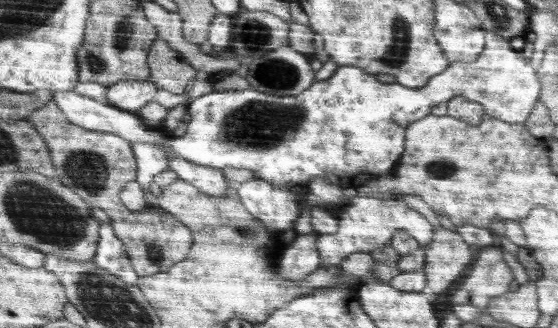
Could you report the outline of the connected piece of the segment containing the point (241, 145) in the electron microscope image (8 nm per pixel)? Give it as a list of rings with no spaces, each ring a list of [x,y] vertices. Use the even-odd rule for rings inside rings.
[[[492,32],[487,38],[487,48],[485,52],[477,58],[477,61],[473,62],[454,62],[448,65],[448,68],[444,70],[443,73],[436,74],[435,77],[429,80],[428,84],[422,86],[421,88],[413,88],[403,86],[401,83],[381,83],[376,77],[375,74],[369,74],[368,71],[361,70],[357,66],[341,66],[328,78],[327,81],[315,81],[307,90],[300,92],[297,96],[285,96],[285,97],[276,97],[275,95],[265,94],[264,92],[259,92],[255,88],[245,88],[243,90],[228,90],[228,91],[213,91],[209,94],[197,97],[187,104],[188,112],[191,115],[191,120],[187,123],[187,132],[183,137],[177,137],[174,135],[168,135],[166,140],[162,142],[131,142],[134,148],[134,154],[136,155],[136,163],[139,169],[136,173],[136,181],[141,185],[141,189],[145,192],[145,203],[147,209],[150,208],[160,208],[158,203],[158,198],[154,195],[150,189],[150,183],[153,180],[153,177],[163,170],[168,168],[168,158],[166,157],[166,152],[162,150],[163,147],[171,147],[174,150],[174,155],[179,155],[189,162],[194,162],[195,164],[200,164],[203,166],[215,167],[218,169],[223,169],[225,166],[231,166],[231,168],[247,168],[247,170],[252,170],[257,174],[257,179],[264,180],[263,182],[269,182],[273,186],[277,186],[279,190],[283,192],[288,192],[290,197],[297,202],[298,206],[303,206],[297,200],[301,196],[305,196],[306,193],[309,193],[309,182],[312,178],[323,177],[327,182],[335,184],[341,188],[359,188],[361,184],[369,182],[369,179],[373,179],[373,176],[380,176],[381,172],[389,172],[393,170],[393,166],[398,164],[397,160],[404,154],[404,144],[406,137],[406,129],[412,122],[421,120],[428,116],[431,112],[431,108],[441,102],[451,101],[453,97],[464,96],[465,98],[471,99],[473,102],[481,103],[481,106],[484,106],[485,115],[501,119],[503,122],[510,123],[523,123],[524,120],[531,114],[537,98],[539,98],[539,81],[535,78],[535,68],[531,64],[531,60],[525,60],[521,58],[521,54],[517,50],[513,50],[509,46],[509,42],[501,36],[497,36],[495,32]]]

